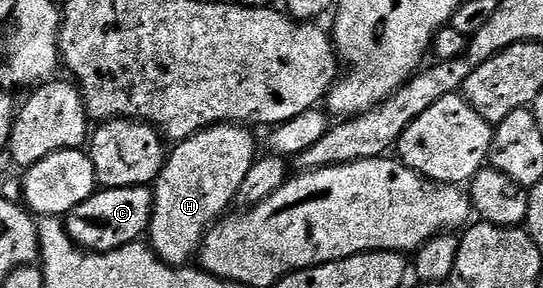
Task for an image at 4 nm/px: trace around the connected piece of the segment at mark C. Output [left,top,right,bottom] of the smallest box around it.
[66,187,152,252]

